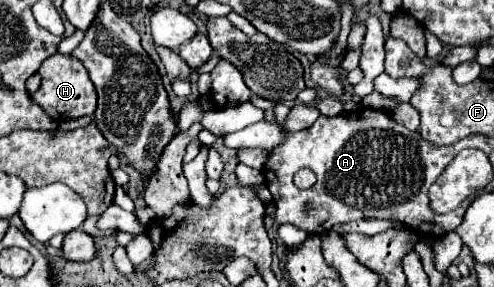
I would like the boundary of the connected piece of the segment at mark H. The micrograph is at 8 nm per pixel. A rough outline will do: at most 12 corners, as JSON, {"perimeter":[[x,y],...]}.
{"perimeter":[[72,55],[42,63],[32,99],[54,121],[94,115],[96,89]]}

